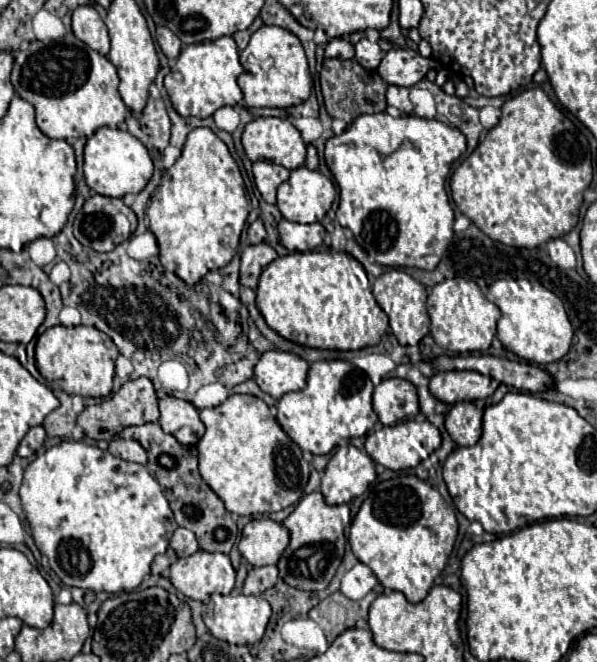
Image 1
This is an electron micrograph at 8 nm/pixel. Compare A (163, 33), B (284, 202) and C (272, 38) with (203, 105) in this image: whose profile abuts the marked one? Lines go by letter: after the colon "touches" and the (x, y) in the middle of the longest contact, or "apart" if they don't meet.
A: touches (178, 55)
B: apart
C: touches (237, 77)

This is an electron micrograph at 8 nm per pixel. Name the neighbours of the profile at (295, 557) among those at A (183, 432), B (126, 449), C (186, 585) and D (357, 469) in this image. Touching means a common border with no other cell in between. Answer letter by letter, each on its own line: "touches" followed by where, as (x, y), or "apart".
A: apart
B: apart
C: apart
D: touches (327, 503)

